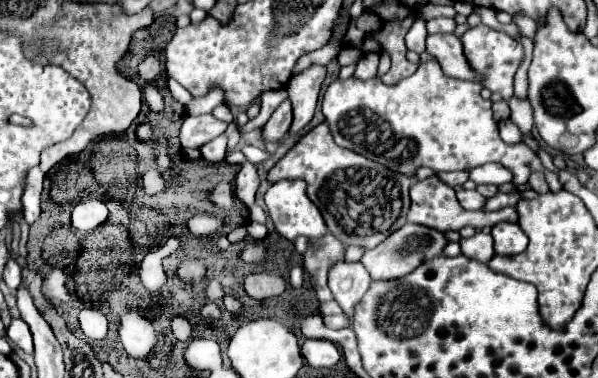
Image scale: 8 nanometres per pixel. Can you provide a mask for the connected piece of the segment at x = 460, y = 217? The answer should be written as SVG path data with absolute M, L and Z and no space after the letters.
M436 175L424 179L424 181L416 181L410 189L410 199L412 199L412 205L410 205L410 211L408 211L408 223L418 223L418 225L426 225L426 227L434 227L438 231L460 231L464 225L472 225L476 229L482 229L482 227L494 227L496 223L500 221L518 221L518 213L514 207L505 207L500 210L486 212L482 210L468 211L460 207L458 199L456 199L456 193L452 187L448 187L446 183L442 183Z

